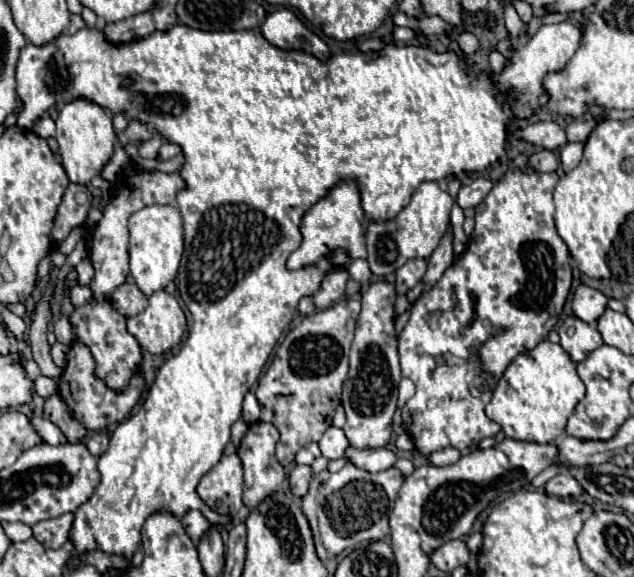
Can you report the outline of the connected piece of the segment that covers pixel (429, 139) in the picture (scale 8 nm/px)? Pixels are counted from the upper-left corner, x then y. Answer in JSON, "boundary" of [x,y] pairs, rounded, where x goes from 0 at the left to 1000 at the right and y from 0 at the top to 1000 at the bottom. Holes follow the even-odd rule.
{"boundary":[[[886,36],[877,43],[855,43],[849,50],[849,57],[836,71],[830,71],[830,78],[817,81],[808,92],[808,99],[801,102],[801,109],[795,113],[795,120],[789,127],[776,127],[776,123],[748,127],[744,116],[735,109],[735,102],[729,95],[719,95],[716,88],[691,92],[681,81],[625,78],[625,75],[615,75],[599,88],[580,88],[580,92],[565,88],[565,92],[524,95],[521,106],[508,109],[495,95],[486,95],[479,88],[445,88],[438,81],[429,81],[413,64],[413,57],[407,50],[404,54],[401,50],[391,50],[391,54],[338,54],[334,57],[334,54],[300,50],[293,43],[274,43],[268,50],[268,57],[265,54],[262,57],[246,54],[224,71],[211,71],[211,75],[189,78],[189,81],[170,75],[164,68],[161,54],[148,54],[148,50],[136,47],[136,50],[126,50],[120,61],[98,57],[95,64],[88,64],[73,81],[57,81],[57,78],[44,75],[35,85],[32,102],[28,102],[28,120],[25,120],[25,140],[28,140],[25,161],[38,179],[35,192],[28,198],[25,213],[28,220],[49,224],[63,199],[69,192],[76,192],[82,182],[107,179],[117,168],[132,168],[132,172],[142,172],[142,175],[161,182],[164,189],[170,189],[177,196],[189,192],[202,203],[215,203],[221,210],[227,210],[233,217],[243,213],[243,220],[265,244],[287,251],[287,262],[293,269],[293,282],[287,286],[284,300],[287,300],[297,328],[287,328],[278,341],[281,362],[284,362],[287,380],[290,380],[290,442],[287,442],[287,456],[284,456],[284,470],[281,470],[281,501],[284,501],[284,511],[287,511],[293,532],[303,542],[303,570],[297,577],[297,588],[284,601],[281,615],[271,615],[249,640],[240,678],[233,678],[233,688],[230,688],[227,702],[222,702],[221,712],[208,718],[199,730],[186,733],[183,747],[174,757],[170,782],[155,795],[155,816],[158,816],[161,830],[158,830],[155,844],[148,847],[145,861],[132,875],[126,875],[123,886],[117,889],[117,910],[110,920],[110,934],[117,941],[120,958],[142,955],[142,951],[161,951],[167,958],[189,958],[189,962],[205,969],[211,962],[211,955],[221,948],[221,917],[224,917],[227,903],[233,899],[233,893],[240,893],[243,886],[268,886],[278,896],[287,896],[297,882],[312,882],[322,889],[322,896],[331,906],[363,910],[369,903],[366,893],[350,893],[350,889],[341,889],[338,882],[328,882],[328,875],[322,875],[322,868],[309,854],[309,841],[322,827],[322,820],[328,820],[328,813],[334,813],[347,799],[350,782],[363,764],[363,740],[366,740],[366,733],[372,733],[382,723],[385,685],[394,678],[397,664],[410,653],[420,626],[426,622],[426,612],[429,612],[435,591],[442,588],[448,570],[461,560],[464,546],[470,542],[473,518],[492,515],[498,508],[498,501],[505,497],[505,487],[511,484],[514,473],[527,470],[530,463],[549,463],[555,452],[552,438],[546,432],[530,432],[530,435],[511,442],[498,459],[483,459],[470,470],[451,466],[451,449],[457,445],[457,438],[464,438],[473,428],[473,418],[476,418],[473,383],[476,383],[479,369],[489,362],[489,355],[495,355],[498,348],[514,341],[524,324],[530,324],[536,314],[549,310],[549,314],[558,314],[565,321],[571,362],[574,362],[574,380],[580,386],[584,383],[615,383],[618,376],[625,376],[625,369],[631,369],[631,362],[637,362],[637,355],[644,355],[650,334],[656,331],[656,321],[662,321],[669,314],[694,314],[703,307],[726,307],[729,300],[763,296],[770,286],[782,282],[785,276],[792,276],[798,269],[804,210],[808,206],[833,206],[864,179],[864,158],[858,154],[858,133],[861,133],[861,127],[871,127],[871,123],[880,127],[883,120],[890,120],[890,113],[896,113],[896,106],[905,99],[909,85],[915,81],[915,68],[918,68],[915,50],[899,36]],[[196,133],[211,137],[211,144],[202,154],[189,151],[189,140]]]}

